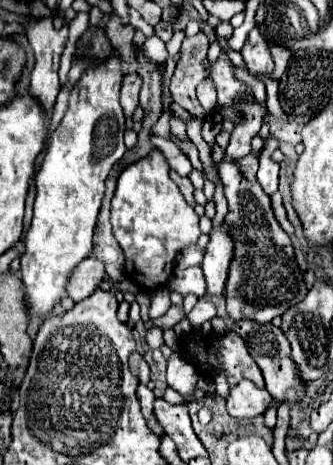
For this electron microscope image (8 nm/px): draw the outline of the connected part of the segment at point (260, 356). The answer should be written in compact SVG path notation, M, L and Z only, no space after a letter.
M242 319L238 323L234 323L232 331L236 331L246 347L248 347L248 353L252 355L252 359L258 363L258 367L262 369L262 375L266 379L266 389L268 393L272 395L272 401L276 405L280 403L288 403L288 405L294 405L298 403L300 399L306 397L306 381L300 381L300 375L298 375L298 367L292 359L292 351L290 351L290 343L286 339L286 335L282 333L282 329L274 327L272 323L266 323L266 325L260 325L256 321L248 321L248 319Z

